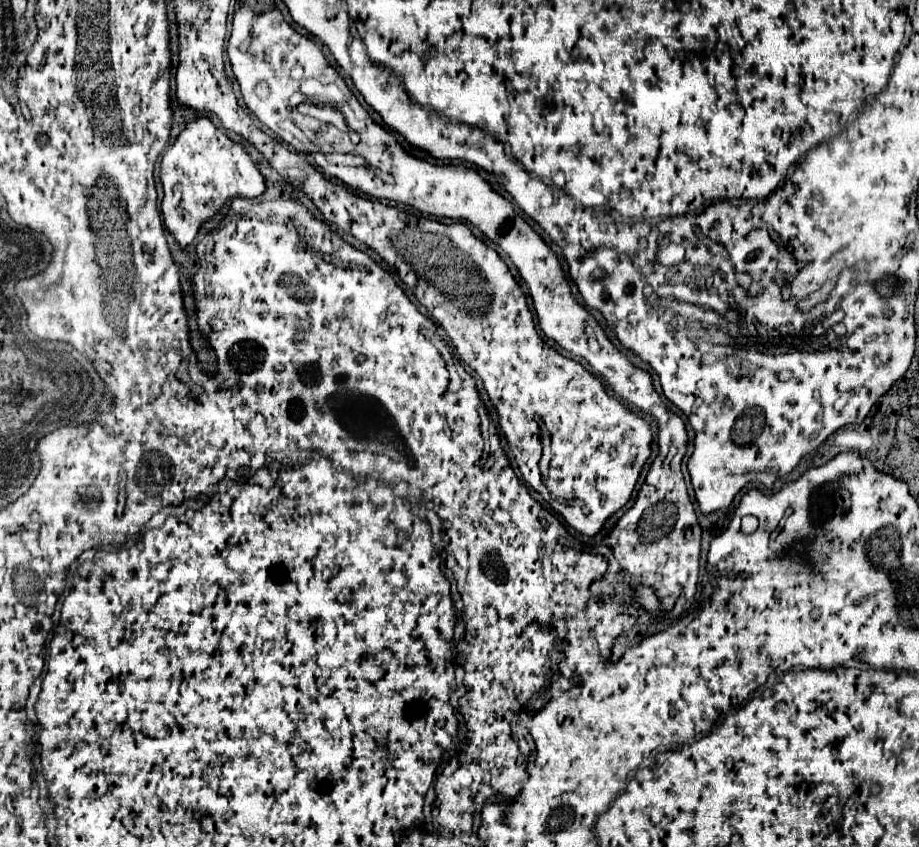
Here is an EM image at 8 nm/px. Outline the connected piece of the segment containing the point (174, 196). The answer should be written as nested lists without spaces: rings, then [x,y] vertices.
[[[208,118],[190,122],[180,132],[176,142],[164,152],[160,180],[164,188],[164,224],[182,248],[194,240],[200,224],[212,216],[216,206],[236,196],[256,198],[266,188],[262,174],[258,172],[246,150],[240,144],[234,144]]]

